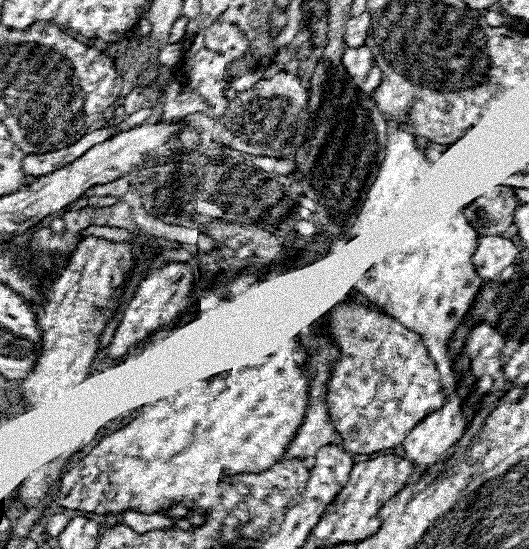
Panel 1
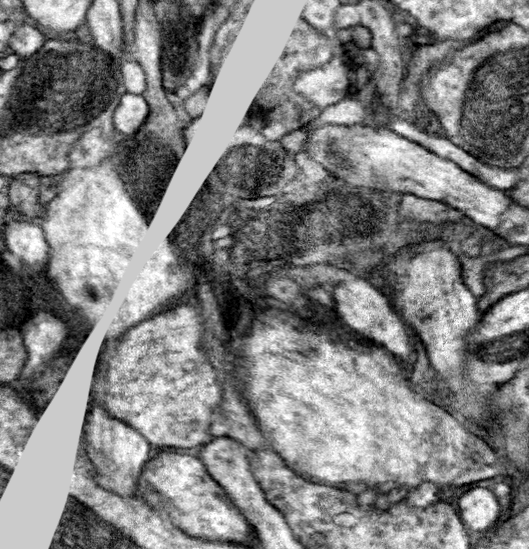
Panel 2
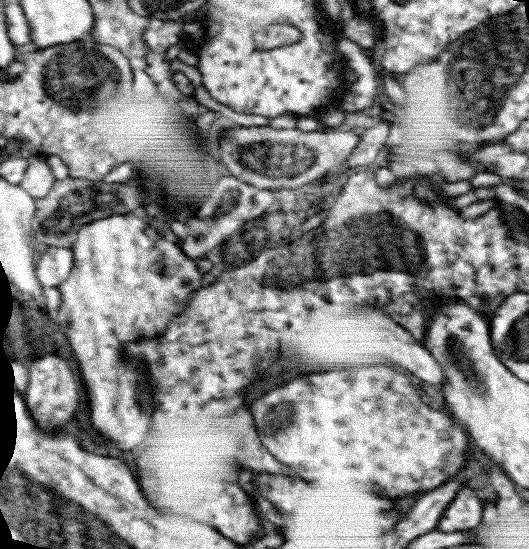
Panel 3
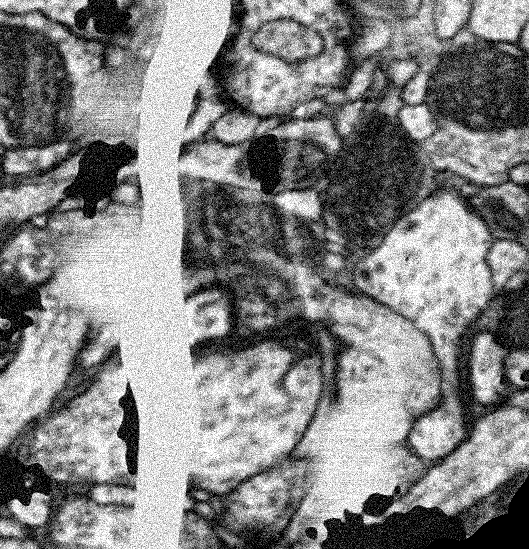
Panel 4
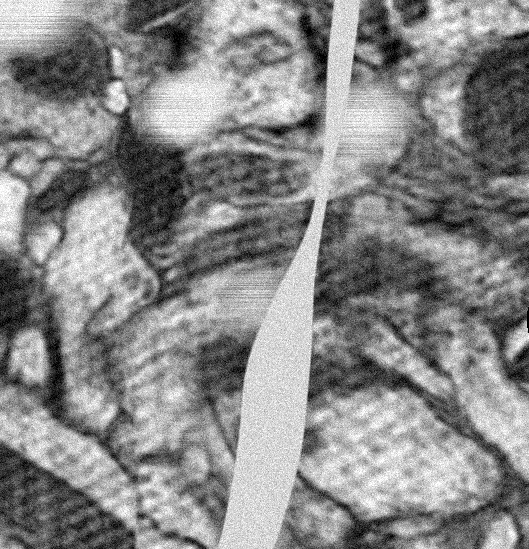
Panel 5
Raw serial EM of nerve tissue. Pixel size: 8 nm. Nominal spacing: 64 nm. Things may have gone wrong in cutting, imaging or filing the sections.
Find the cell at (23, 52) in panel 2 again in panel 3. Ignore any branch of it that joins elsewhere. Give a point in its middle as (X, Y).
(19, 33)

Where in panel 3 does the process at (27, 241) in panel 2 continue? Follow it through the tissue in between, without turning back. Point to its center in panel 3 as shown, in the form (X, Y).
(53, 266)

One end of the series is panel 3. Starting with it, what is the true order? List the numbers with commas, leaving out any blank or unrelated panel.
3, 5, 4, 1, 2

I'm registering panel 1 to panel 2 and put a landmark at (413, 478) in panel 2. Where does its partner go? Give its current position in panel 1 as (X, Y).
(144, 496)

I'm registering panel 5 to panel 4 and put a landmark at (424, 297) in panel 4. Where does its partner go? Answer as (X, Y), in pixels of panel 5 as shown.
(103, 273)

